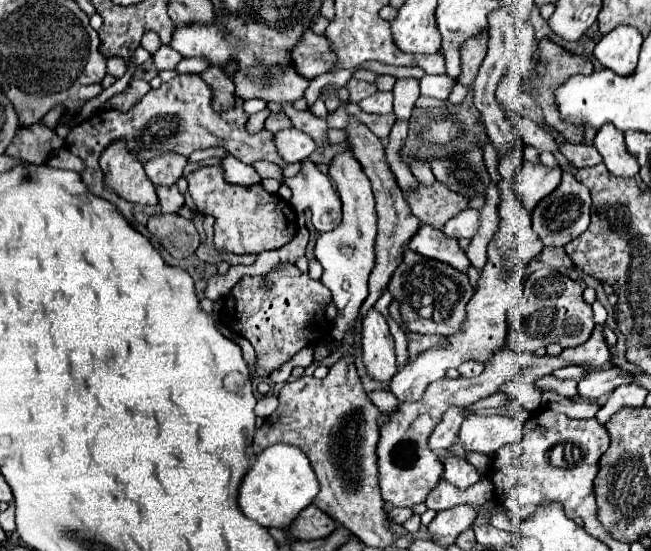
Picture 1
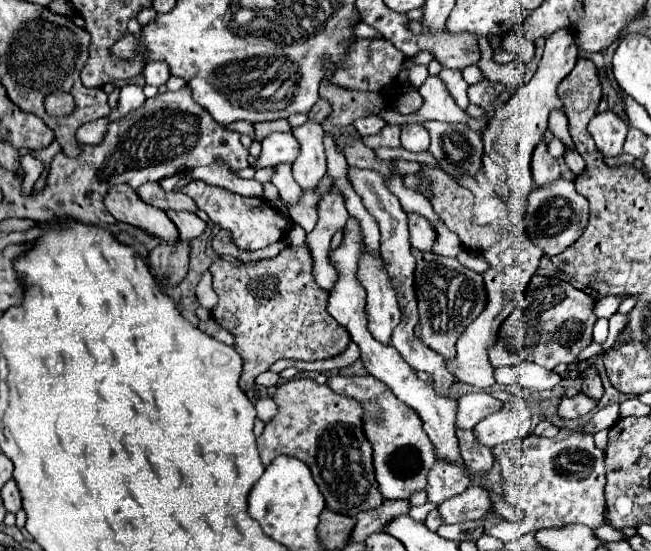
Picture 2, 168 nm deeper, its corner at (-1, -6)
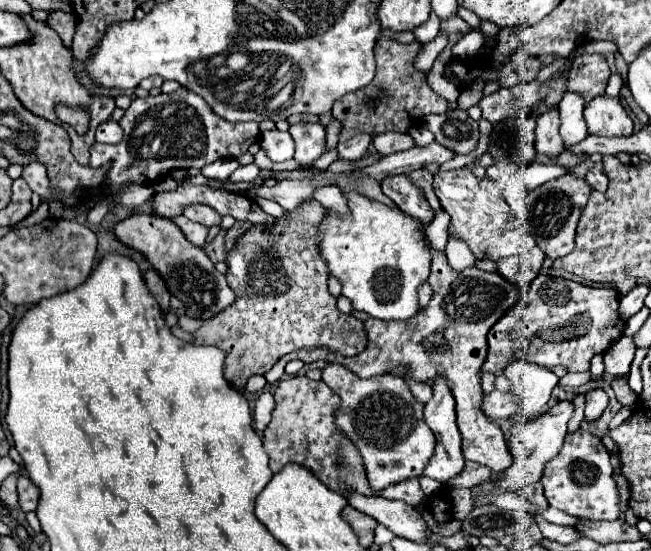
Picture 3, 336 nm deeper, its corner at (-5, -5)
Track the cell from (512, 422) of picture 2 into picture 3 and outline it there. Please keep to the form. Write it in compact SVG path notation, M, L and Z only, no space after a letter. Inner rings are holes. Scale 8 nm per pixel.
M513 361L503 373L511 381L513 395L521 401L515 415L539 415L543 411L543 405L547 405L553 387L559 383L559 377L553 371L529 361Z

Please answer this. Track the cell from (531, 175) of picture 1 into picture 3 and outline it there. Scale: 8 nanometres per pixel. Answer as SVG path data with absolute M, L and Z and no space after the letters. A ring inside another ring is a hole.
M543 109L543 113L537 117L535 127L535 149L541 155L547 155L555 159L559 153L563 153L563 141L557 133L559 129L559 113L557 109Z

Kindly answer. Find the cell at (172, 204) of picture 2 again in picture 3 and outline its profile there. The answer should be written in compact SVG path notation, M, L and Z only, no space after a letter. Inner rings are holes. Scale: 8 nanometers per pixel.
M199 203L187 205L187 207L183 209L183 215L189 217L191 221L197 221L197 223L201 223L201 225L207 225L207 227L219 225L219 221L221 221L221 215L219 215L215 209L207 207L207 205L199 205Z

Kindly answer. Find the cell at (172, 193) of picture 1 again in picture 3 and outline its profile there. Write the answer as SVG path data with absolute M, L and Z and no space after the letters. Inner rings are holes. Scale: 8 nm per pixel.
M183 215L175 217L175 225L185 233L185 237L187 237L193 245L197 245L197 247L203 247L203 245L205 245L207 235L209 235L209 229L207 229L207 227L203 227L201 223L195 223L195 221L191 221L191 219L183 217Z

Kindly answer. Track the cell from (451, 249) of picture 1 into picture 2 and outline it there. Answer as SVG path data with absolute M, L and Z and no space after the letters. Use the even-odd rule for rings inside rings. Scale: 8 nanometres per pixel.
M407 212L407 216L409 216L411 246L421 250L421 252L429 252L433 248L433 242L435 242L435 230L433 230L431 222L415 212Z

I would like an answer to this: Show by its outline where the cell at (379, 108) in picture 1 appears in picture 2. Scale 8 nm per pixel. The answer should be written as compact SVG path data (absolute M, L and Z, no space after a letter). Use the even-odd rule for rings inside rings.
M367 116L367 118L361 118L361 120L357 120L355 124L355 130L357 130L357 134L363 138L363 136L371 136L371 134L377 134L383 126L385 126L385 122L379 118L379 116Z

